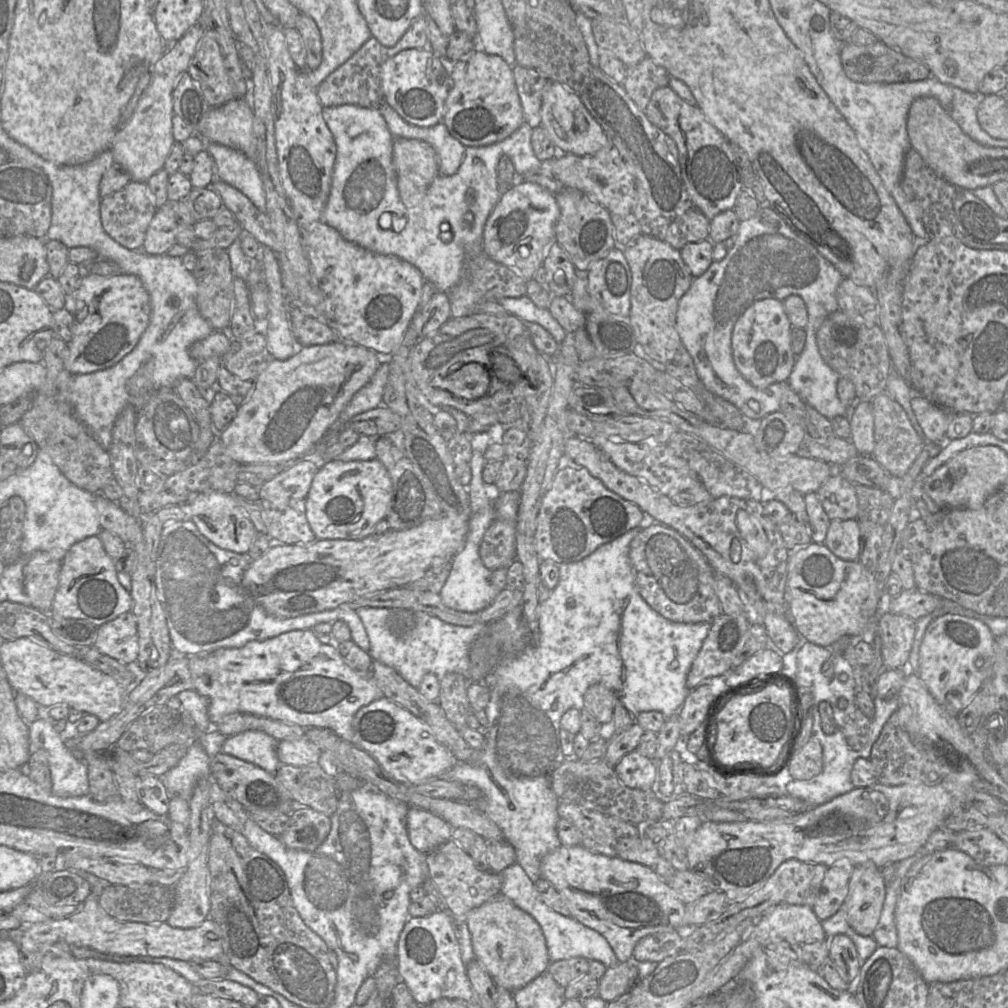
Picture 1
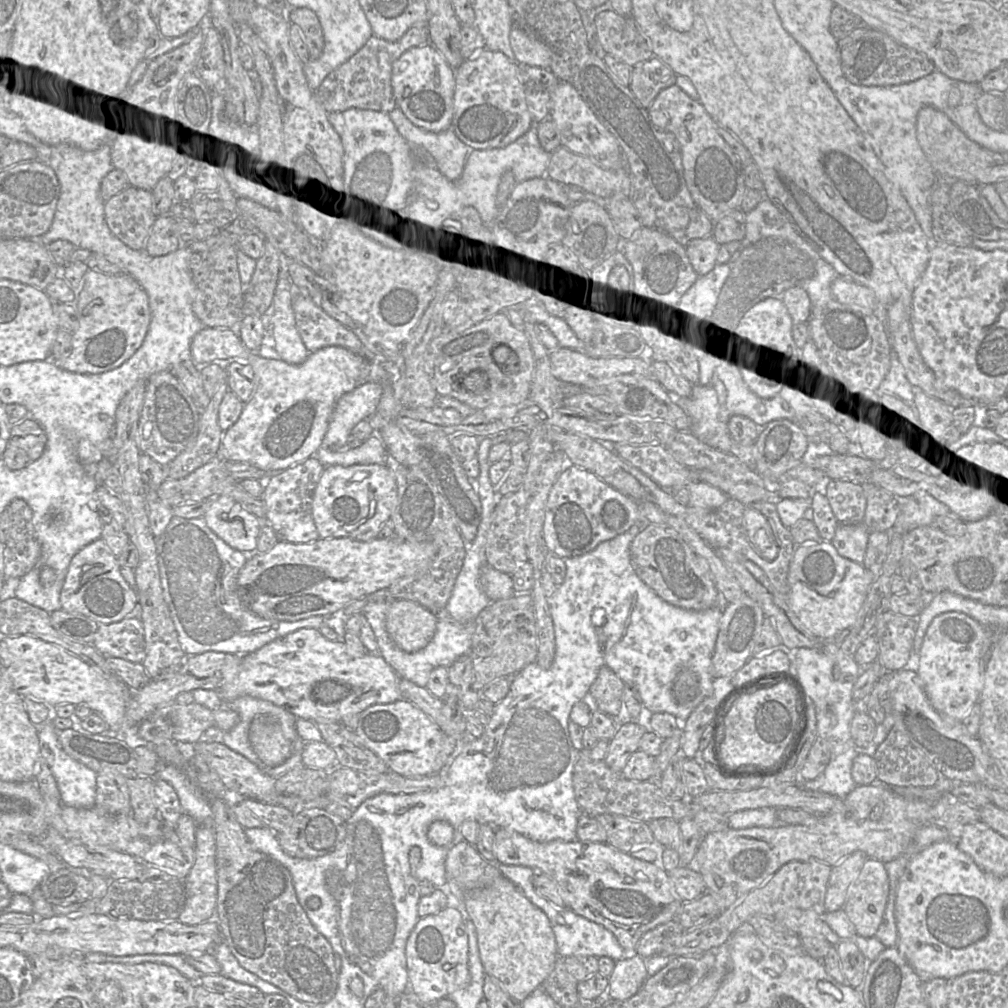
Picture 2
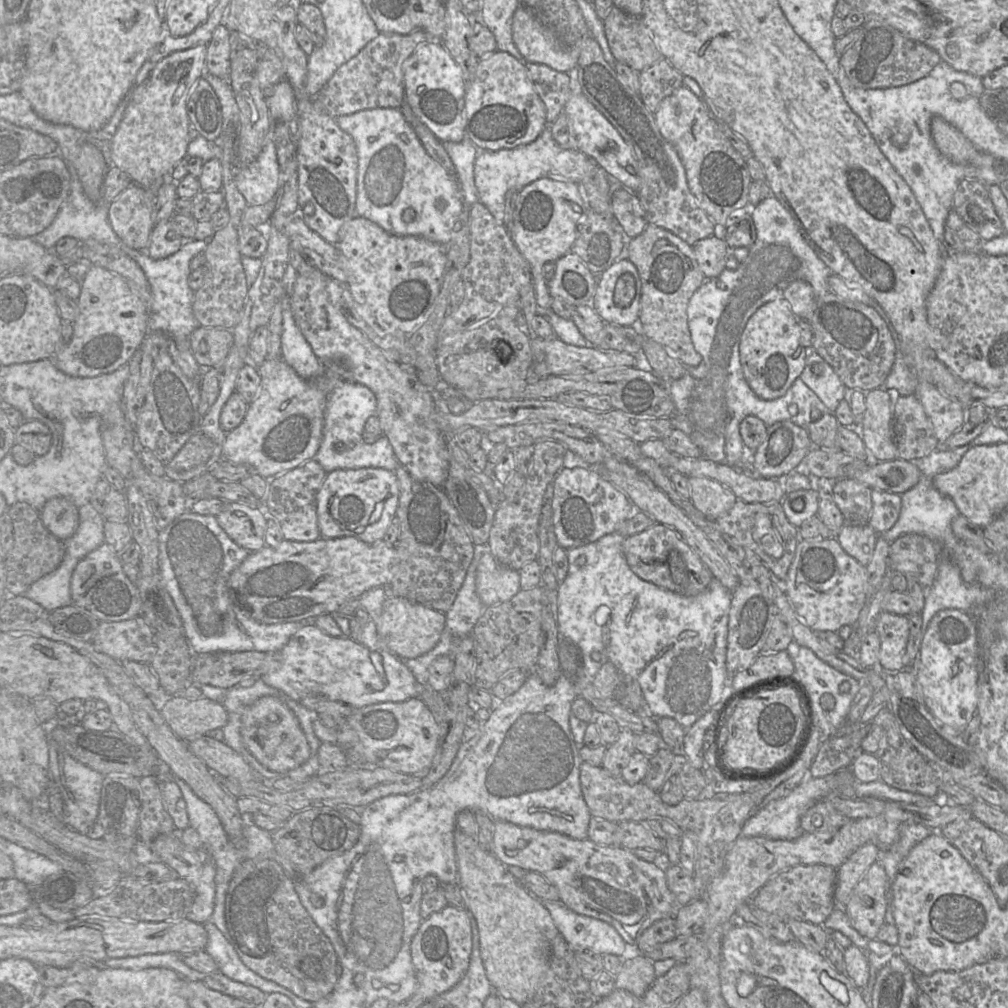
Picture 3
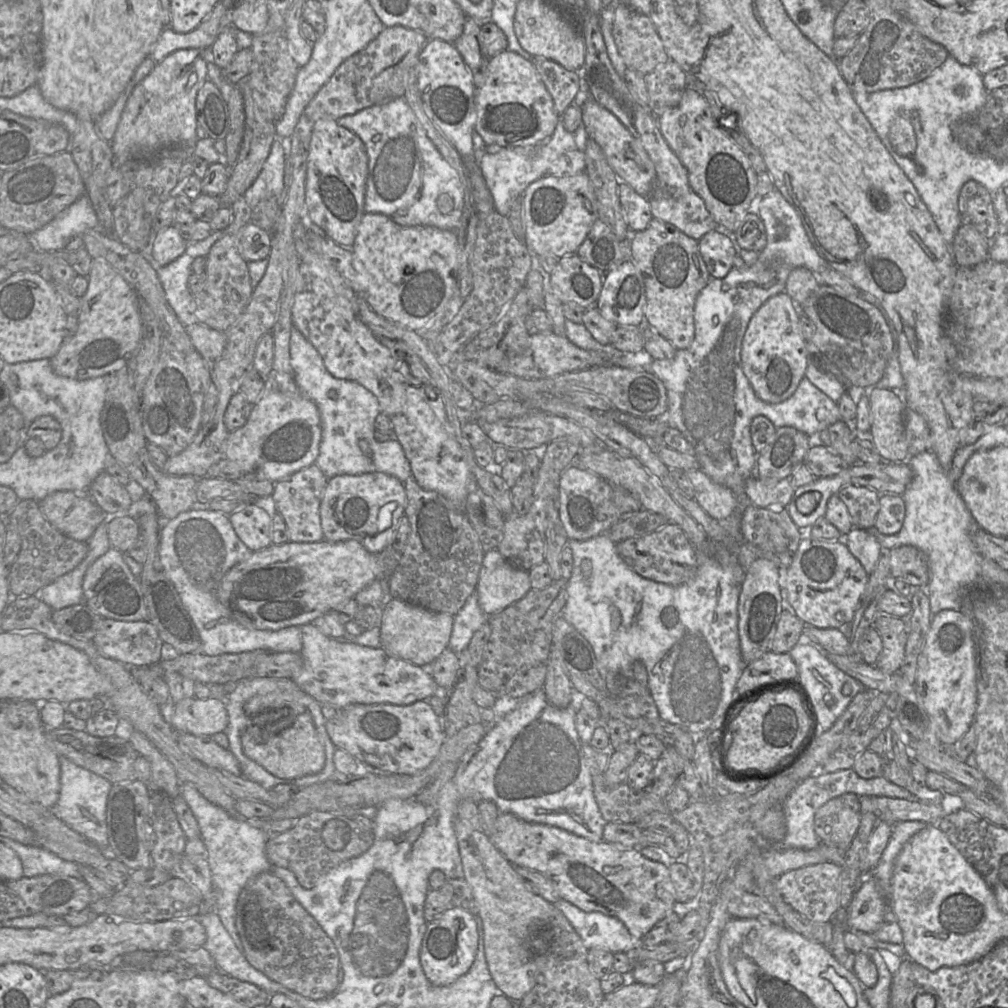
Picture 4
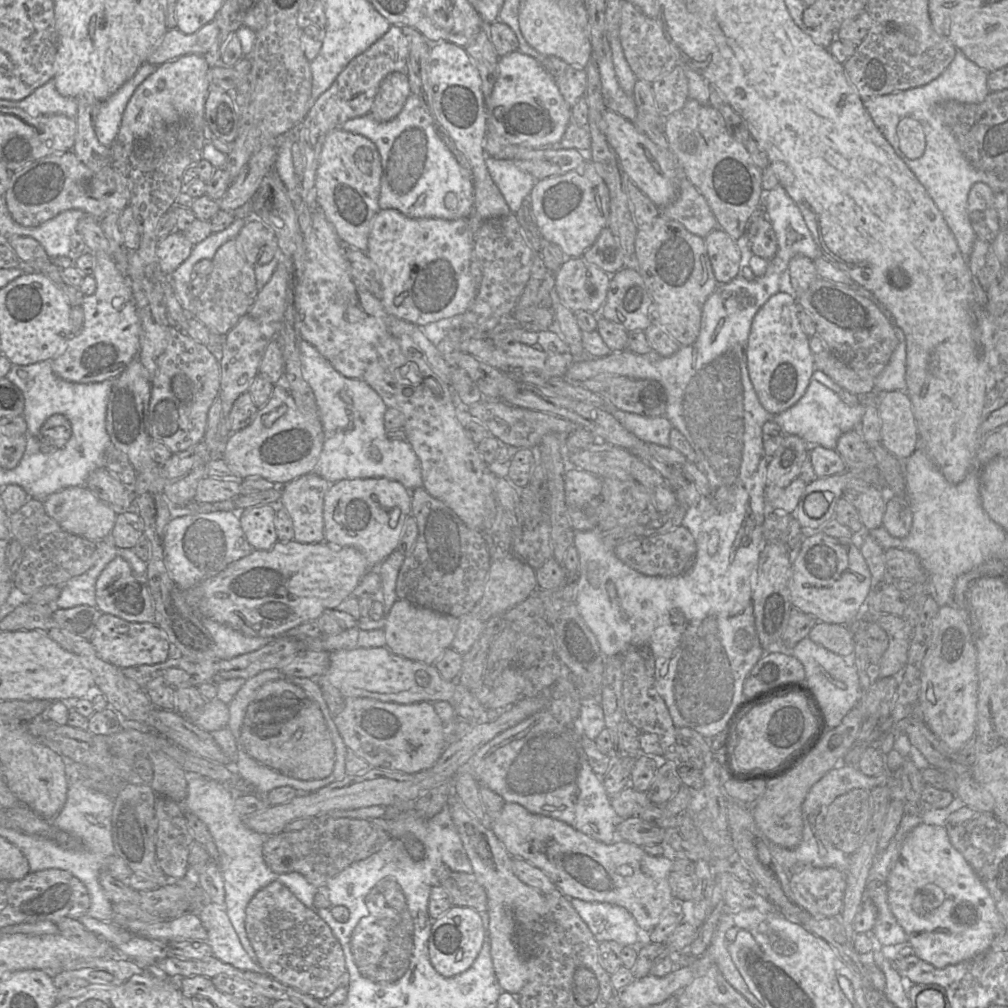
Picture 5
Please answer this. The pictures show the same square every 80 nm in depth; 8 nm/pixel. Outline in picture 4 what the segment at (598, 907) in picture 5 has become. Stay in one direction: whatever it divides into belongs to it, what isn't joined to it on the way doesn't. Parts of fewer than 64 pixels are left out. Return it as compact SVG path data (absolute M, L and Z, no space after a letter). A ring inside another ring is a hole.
M568 901L553 903L571 923L588 950L601 949L612 953L629 952L641 945L621 920L600 912L585 912Z

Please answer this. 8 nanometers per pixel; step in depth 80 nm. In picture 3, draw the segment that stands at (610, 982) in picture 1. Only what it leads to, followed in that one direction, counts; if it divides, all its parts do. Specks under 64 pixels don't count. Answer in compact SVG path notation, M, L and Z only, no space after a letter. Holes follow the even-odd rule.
M643 955L624 960L621 971L616 975L615 989L642 997L656 979L654 962Z

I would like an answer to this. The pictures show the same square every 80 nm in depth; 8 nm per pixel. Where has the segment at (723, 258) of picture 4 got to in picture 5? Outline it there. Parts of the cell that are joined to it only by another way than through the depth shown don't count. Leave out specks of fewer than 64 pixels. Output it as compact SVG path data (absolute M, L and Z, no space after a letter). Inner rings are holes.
M717 227L705 238L705 247L718 284L728 283L740 272L741 250L729 234Z

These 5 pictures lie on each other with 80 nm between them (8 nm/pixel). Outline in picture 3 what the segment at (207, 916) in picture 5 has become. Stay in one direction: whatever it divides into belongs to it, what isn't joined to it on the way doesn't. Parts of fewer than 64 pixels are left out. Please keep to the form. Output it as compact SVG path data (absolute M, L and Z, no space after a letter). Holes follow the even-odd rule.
M207 921L204 924L208 940L204 951L215 961L218 972L226 977L254 986L265 994L280 993L284 996L292 997L292 992L288 989L267 980L247 968L240 960L232 944L223 936L214 923Z

